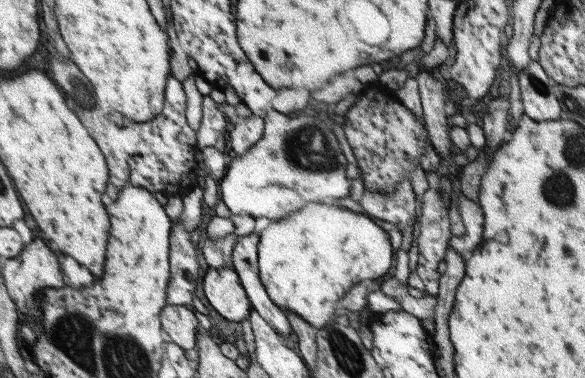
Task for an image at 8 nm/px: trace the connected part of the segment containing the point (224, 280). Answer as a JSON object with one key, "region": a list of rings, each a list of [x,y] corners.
{"region":[[[209,267],[201,281],[208,302],[222,317],[236,322],[249,317],[253,307],[232,267]]]}

